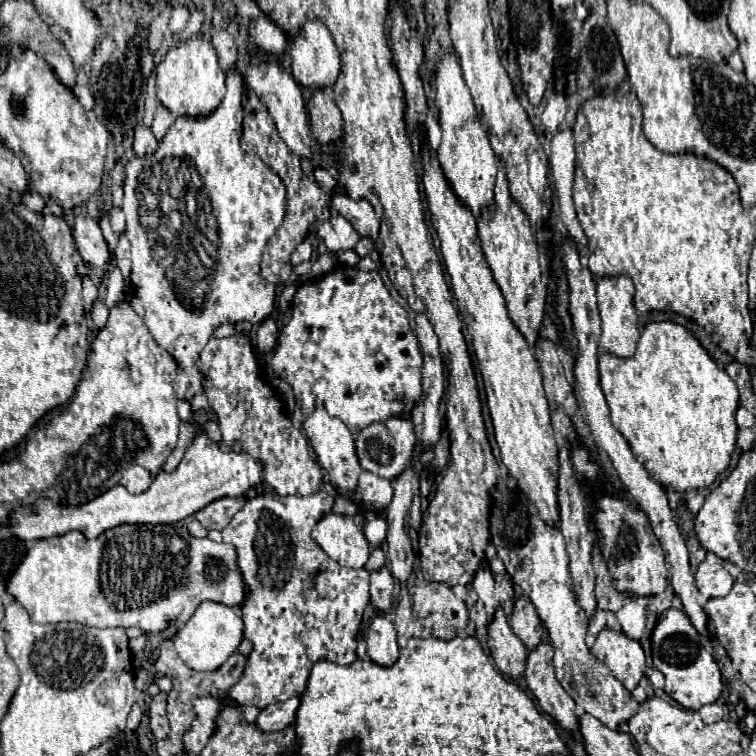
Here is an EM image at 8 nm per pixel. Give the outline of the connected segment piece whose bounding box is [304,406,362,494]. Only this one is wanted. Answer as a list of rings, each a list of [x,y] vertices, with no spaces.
[[[316,406],[308,416],[304,416],[304,432],[306,438],[310,440],[318,464],[330,474],[330,478],[344,490],[344,492],[354,492],[356,490],[356,480],[360,474],[360,464],[356,458],[356,450],[354,450],[354,436],[348,430],[348,426],[344,422],[340,422],[338,418],[332,418],[326,414],[326,410],[322,406]]]

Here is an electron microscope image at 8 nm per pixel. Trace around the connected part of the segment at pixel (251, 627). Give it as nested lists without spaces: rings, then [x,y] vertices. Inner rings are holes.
[[[324,488],[312,492],[310,496],[278,496],[272,492],[264,492],[246,498],[244,506],[222,530],[224,542],[234,544],[238,550],[238,566],[246,582],[246,598],[242,604],[244,636],[254,644],[246,666],[246,682],[250,684],[254,678],[260,678],[258,668],[262,666],[262,678],[274,682],[276,678],[284,680],[284,674],[288,674],[288,684],[296,686],[300,694],[300,688],[304,690],[304,686],[308,686],[310,668],[316,662],[328,660],[336,664],[352,664],[356,660],[356,630],[360,626],[364,606],[368,604],[368,570],[340,566],[338,562],[328,558],[328,554],[324,554],[324,550],[312,540],[312,526],[318,522],[320,516],[328,514],[330,510],[332,496]]]

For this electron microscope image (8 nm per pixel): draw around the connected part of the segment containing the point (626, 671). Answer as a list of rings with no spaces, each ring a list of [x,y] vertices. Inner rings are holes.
[[[604,628],[592,644],[592,654],[606,662],[608,670],[626,686],[634,688],[644,676],[644,650],[638,640],[628,638],[622,630]]]

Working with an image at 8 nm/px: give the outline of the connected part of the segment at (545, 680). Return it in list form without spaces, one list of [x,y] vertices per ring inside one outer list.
[[[540,642],[536,648],[526,652],[526,670],[524,678],[528,688],[538,698],[542,710],[554,718],[562,728],[574,730],[578,726],[578,716],[574,712],[576,702],[570,694],[558,684],[552,668],[554,648],[548,642]]]

